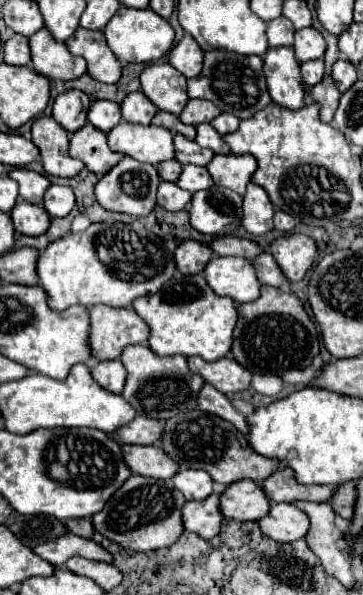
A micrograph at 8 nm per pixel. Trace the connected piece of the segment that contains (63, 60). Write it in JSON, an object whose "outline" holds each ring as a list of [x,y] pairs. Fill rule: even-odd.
{"outline":[[[45,27],[29,37],[29,47],[33,69],[49,79],[69,81],[81,77],[87,71],[85,59],[71,55],[67,47],[57,43]]]}

